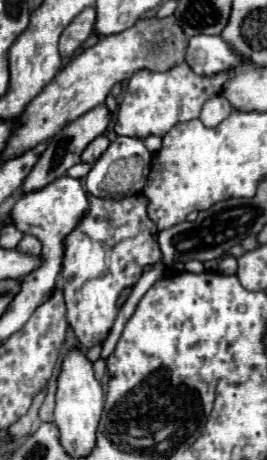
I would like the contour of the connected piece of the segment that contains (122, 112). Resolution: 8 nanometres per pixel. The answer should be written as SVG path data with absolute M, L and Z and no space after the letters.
M186 62L176 64L166 72L140 70L132 74L132 78L126 84L126 94L118 106L114 132L118 136L134 136L134 138L146 138L150 134L164 136L164 132L168 132L168 128L172 128L174 124L198 118L202 104L220 94L220 88L224 80L228 80L228 76L230 70L220 72L216 76L196 76Z

